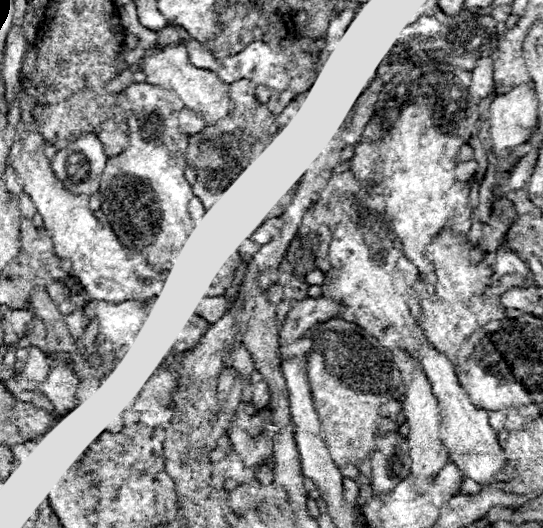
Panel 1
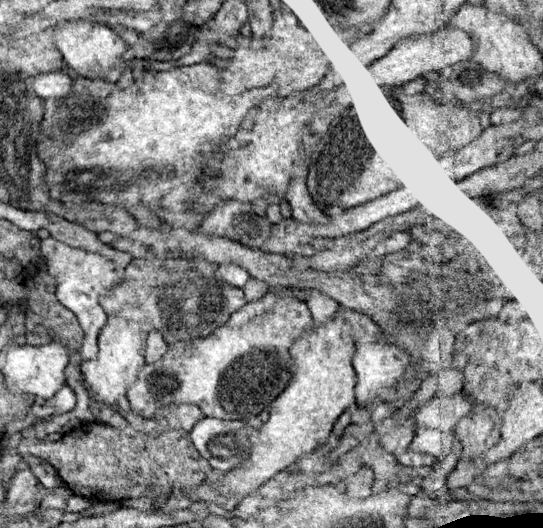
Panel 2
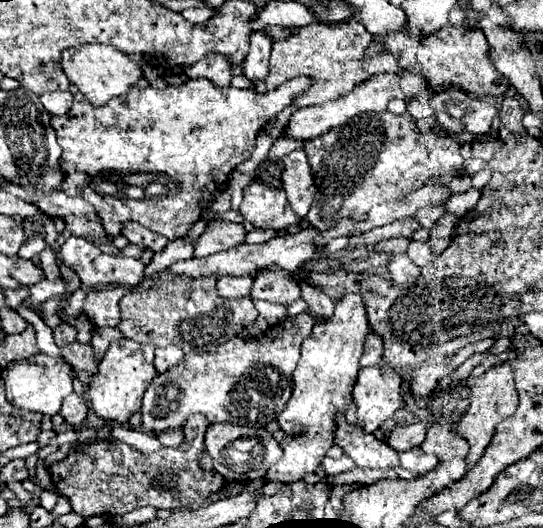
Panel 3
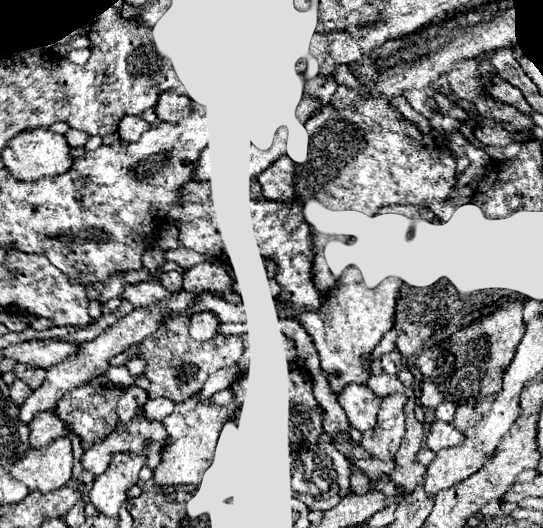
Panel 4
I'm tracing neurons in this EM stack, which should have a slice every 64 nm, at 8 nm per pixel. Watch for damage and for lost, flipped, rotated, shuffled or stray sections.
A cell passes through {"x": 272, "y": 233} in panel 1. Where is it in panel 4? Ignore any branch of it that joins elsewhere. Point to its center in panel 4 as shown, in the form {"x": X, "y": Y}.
{"x": 204, "y": 326}

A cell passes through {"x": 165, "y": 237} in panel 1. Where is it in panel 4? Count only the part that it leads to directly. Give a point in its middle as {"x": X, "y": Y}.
{"x": 198, "y": 437}

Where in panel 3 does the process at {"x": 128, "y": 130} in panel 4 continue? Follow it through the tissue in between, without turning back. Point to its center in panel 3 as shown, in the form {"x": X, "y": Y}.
{"x": 215, "y": 67}

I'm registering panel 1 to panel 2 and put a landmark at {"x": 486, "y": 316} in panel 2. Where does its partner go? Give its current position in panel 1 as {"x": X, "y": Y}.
{"x": 165, "y": 460}

